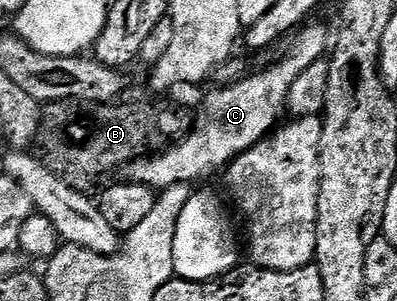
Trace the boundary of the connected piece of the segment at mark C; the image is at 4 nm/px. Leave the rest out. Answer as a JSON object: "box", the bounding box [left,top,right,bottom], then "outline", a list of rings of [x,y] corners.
{"box":[124,23,332,189],"outline":[[[313,23],[303,26],[293,36],[294,44],[287,49],[282,63],[274,63],[263,71],[255,70],[239,83],[219,86],[219,91],[214,91],[207,97],[202,115],[200,111],[194,130],[185,139],[177,140],[161,153],[133,159],[124,168],[125,178],[129,182],[142,183],[153,189],[174,187],[177,183],[194,183],[197,179],[206,179],[218,170],[221,172],[229,168],[239,155],[255,147],[261,139],[267,138],[279,122],[278,114],[287,106],[292,84],[310,65],[323,62],[331,50],[332,31],[330,35],[324,24]]]}

